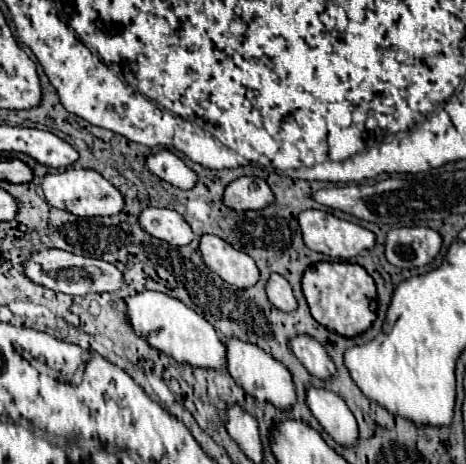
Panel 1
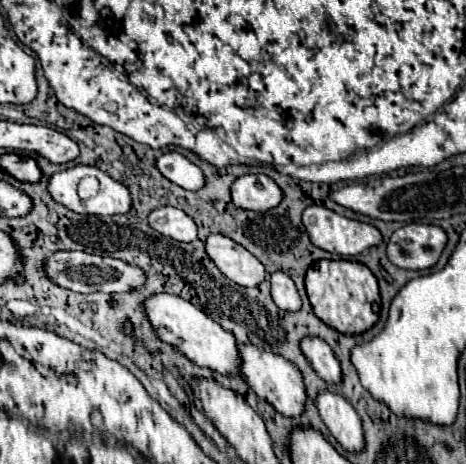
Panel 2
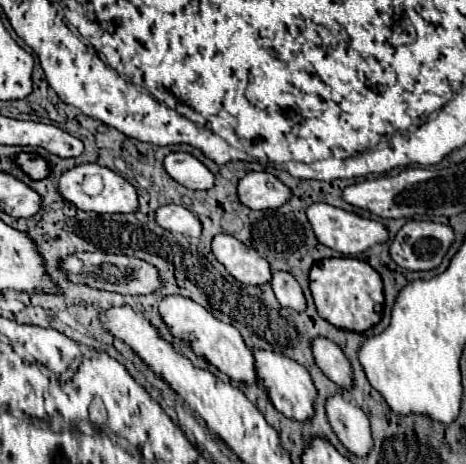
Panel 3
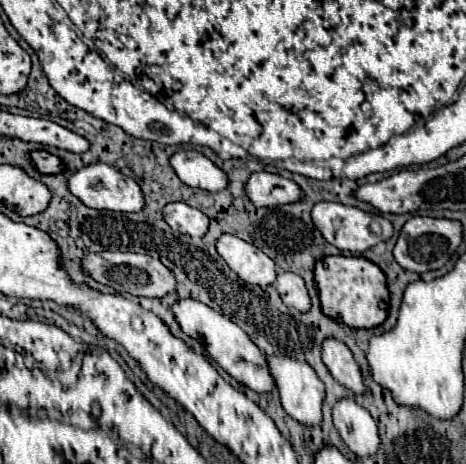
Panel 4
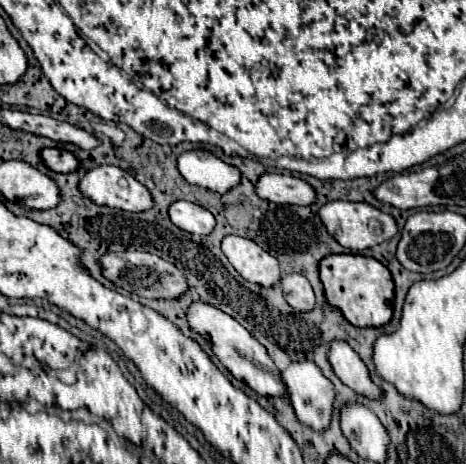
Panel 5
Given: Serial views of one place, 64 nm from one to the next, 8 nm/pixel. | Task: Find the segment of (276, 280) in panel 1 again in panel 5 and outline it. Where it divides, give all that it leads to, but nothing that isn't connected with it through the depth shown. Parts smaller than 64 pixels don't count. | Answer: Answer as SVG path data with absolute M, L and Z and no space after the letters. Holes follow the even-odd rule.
M284 274L282 276L282 292L292 308L298 312L308 312L314 308L314 292L310 282L302 274Z

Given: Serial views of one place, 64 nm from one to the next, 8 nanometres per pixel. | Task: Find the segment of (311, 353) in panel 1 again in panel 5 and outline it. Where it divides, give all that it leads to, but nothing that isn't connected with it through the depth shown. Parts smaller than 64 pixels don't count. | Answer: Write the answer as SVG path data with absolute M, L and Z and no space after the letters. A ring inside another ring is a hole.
M342 340L332 342L332 348L328 352L328 362L332 364L334 374L356 394L362 394L366 398L378 398L382 394L382 390L370 380L366 364L346 342Z

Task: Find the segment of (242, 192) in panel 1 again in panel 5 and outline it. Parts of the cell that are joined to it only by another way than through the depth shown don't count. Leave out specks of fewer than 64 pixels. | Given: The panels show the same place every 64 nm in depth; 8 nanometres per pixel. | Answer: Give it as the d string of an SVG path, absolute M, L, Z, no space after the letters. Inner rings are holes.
M262 174L254 184L254 192L274 204L312 204L316 200L312 186L284 174Z

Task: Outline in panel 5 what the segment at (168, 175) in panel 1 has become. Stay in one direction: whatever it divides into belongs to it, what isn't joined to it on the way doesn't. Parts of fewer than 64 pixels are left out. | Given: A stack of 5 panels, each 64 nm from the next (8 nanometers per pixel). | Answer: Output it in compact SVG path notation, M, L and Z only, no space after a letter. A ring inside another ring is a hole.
M206 150L182 152L176 160L180 174L188 184L224 194L238 184L240 172L234 166L224 164Z

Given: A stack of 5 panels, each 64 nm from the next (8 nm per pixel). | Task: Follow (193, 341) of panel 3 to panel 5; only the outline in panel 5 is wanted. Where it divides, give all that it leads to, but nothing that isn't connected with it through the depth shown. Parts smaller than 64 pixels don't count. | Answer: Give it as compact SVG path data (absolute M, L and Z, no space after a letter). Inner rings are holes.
M192 302L186 310L186 322L194 332L210 338L214 354L230 370L230 374L234 378L246 382L260 396L282 396L284 394L284 384L282 384L280 372L274 366L272 358L268 356L266 348L244 326L240 326L234 318L220 312L218 308L212 308L210 304Z

